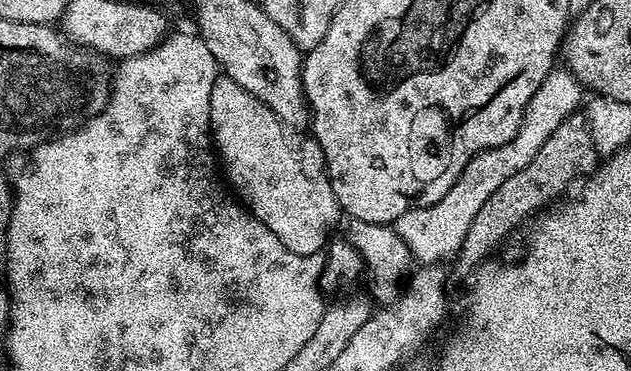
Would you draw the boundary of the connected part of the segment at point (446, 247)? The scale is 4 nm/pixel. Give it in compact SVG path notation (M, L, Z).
M553 68L546 80L542 80L538 92L534 92L514 140L474 155L470 164L466 164L462 176L458 176L454 188L450 188L450 192L446 192L446 196L442 196L442 200L438 200L433 206L415 206L398 216L394 223L396 232L409 246L413 259L420 266L435 266L448 260L444 258L451 254L453 257L459 253L462 240L466 240L466 232L470 232L470 223L474 216L478 216L482 204L486 204L492 193L506 180L510 180L514 172L522 172L522 168L526 168L526 164L534 160L538 148L546 144L546 139L554 133L558 124L562 124L562 120L566 120L566 116L581 109L580 94L582 95L580 81L571 70Z

